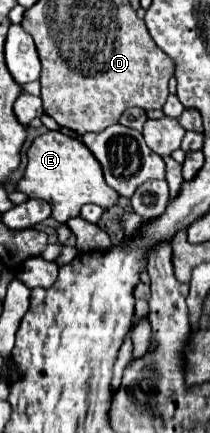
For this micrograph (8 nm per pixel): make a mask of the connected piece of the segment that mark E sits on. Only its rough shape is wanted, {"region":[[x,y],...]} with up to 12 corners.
{"region":[[45,132],[29,148],[17,184],[51,204],[65,224],[83,204],[111,208],[89,148],[63,132]]}

